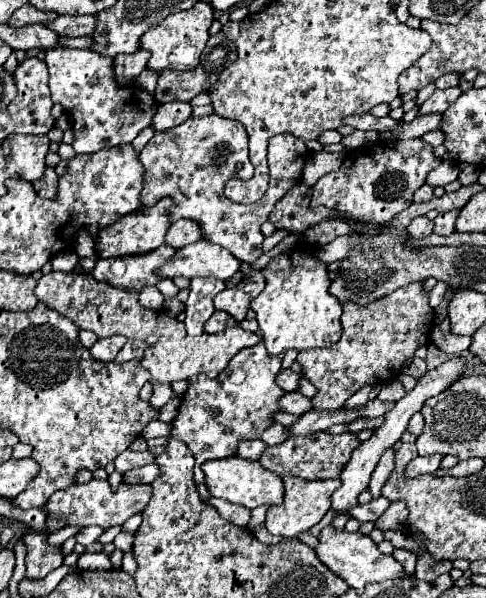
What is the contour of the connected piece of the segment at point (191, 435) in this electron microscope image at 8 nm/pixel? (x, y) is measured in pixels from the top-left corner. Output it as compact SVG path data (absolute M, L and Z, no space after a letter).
M261 340L257 346L241 350L217 378L207 378L203 374L189 378L191 386L181 396L171 436L185 442L193 452L195 482L205 482L201 466L207 460L235 456L239 440L261 438L261 432L273 422L271 416L279 410L277 400L283 396L283 390L275 384L275 376L281 370L281 356L283 354L271 356Z

